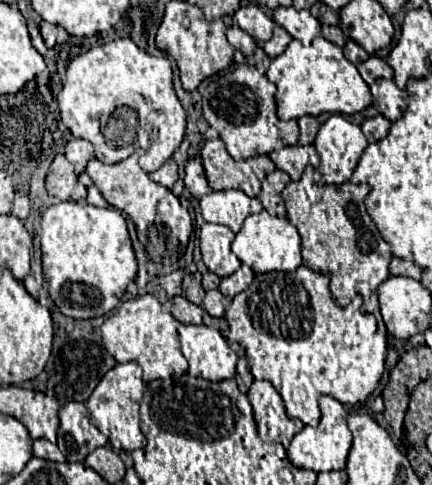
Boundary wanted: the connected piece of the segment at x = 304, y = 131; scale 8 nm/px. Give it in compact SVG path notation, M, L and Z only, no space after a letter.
M310 115L300 117L298 125L300 125L300 145L312 145L320 129L320 123L316 121L316 117L310 117Z

